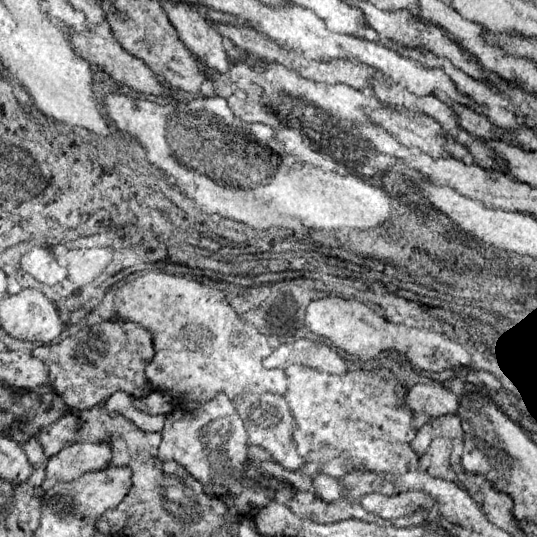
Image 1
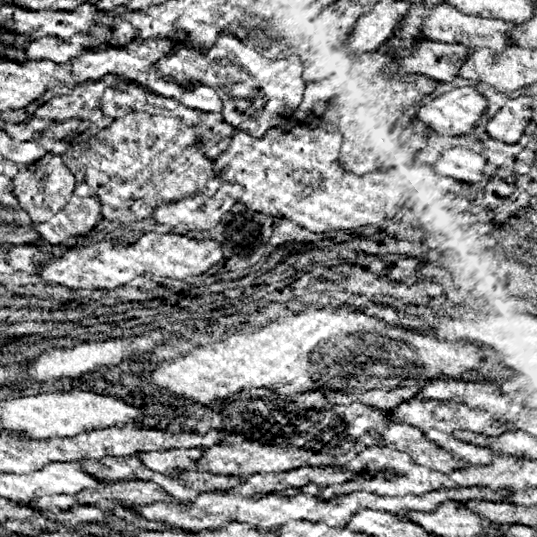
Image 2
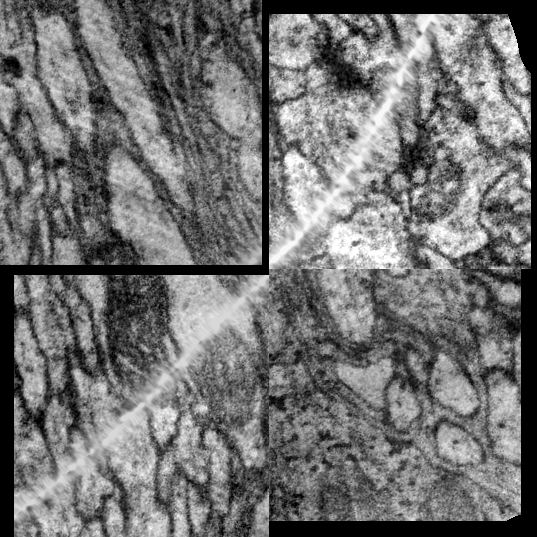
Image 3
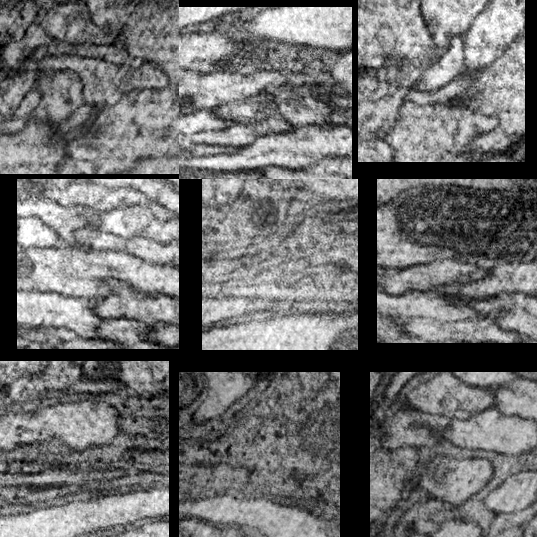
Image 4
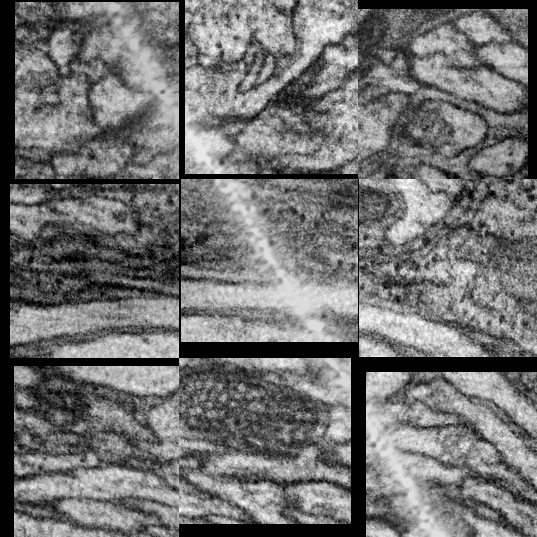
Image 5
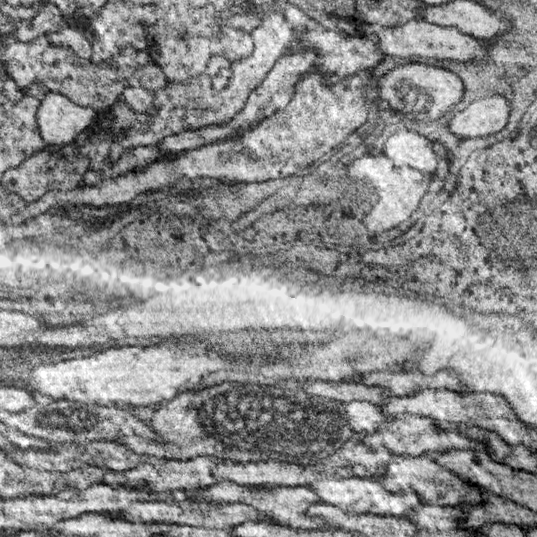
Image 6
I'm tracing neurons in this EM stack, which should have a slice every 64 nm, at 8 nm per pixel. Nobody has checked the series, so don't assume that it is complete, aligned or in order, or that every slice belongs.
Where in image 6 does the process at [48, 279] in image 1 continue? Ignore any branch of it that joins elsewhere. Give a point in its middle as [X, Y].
[404, 149]

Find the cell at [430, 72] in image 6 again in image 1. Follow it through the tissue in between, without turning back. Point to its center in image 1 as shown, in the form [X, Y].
[28, 315]

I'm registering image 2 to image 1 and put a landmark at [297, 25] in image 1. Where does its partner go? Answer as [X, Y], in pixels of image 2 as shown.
[352, 509]

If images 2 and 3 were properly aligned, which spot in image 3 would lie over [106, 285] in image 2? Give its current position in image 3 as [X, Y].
[206, 109]

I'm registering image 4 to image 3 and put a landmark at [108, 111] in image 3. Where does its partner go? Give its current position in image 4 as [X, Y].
[250, 20]

